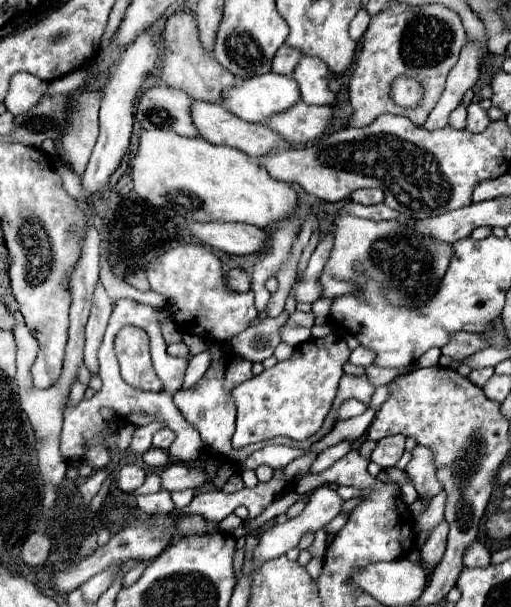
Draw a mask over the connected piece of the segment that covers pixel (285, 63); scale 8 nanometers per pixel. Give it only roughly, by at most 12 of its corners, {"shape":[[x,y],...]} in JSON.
{"shape":[[281,45],[271,71],[291,75],[301,59],[299,49]]}

